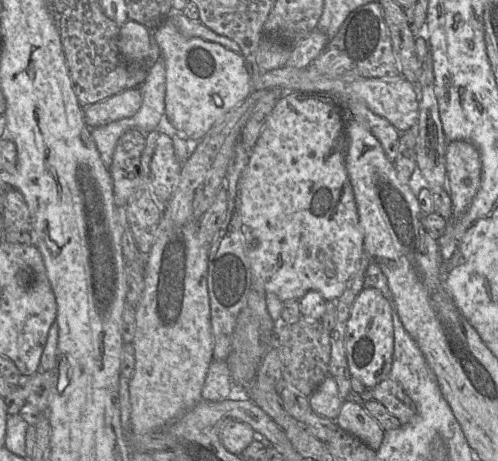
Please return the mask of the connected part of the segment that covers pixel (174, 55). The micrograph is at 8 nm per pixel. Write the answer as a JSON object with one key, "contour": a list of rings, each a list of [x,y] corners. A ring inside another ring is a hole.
{"contour":[[[171,17],[152,31],[152,38],[166,70],[165,119],[188,139],[202,140],[218,121],[252,92],[241,54],[217,43],[183,35]]]}

